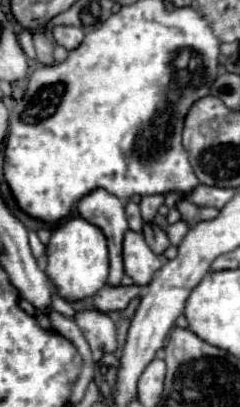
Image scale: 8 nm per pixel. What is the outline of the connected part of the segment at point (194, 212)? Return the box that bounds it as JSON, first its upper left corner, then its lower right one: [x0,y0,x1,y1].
[175,197,219,227]

